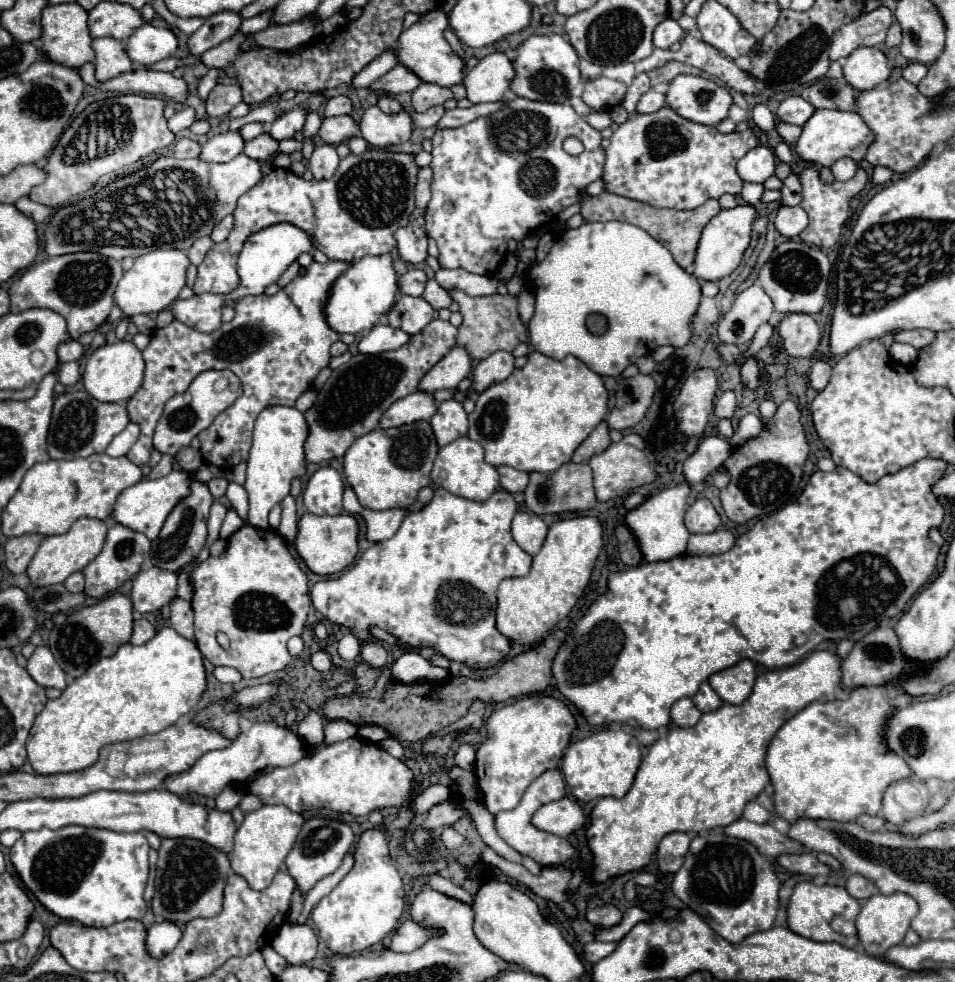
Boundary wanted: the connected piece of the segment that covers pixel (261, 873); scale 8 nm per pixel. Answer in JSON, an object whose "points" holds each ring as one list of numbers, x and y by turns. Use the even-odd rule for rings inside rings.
{"points":[[263,804,259,810,245,814,243,824,235,832,235,848,229,854,231,868,235,874,243,876,253,890,263,890,271,884,285,856,289,854,295,838,303,826,303,816,291,812,287,806]]}

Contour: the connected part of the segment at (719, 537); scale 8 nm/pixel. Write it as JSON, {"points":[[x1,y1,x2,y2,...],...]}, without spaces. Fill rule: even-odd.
{"points":[[715,530,711,534,691,534,687,552,695,556,723,554,731,550,733,544,735,544,735,536,729,530]]}

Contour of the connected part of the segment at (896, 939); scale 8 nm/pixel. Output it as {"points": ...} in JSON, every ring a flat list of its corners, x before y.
{"points":[[903,892,889,894,889,896,885,896,885,894,875,894,875,896,871,896,871,898,865,902,865,906,861,908,859,916,857,916,859,940,861,940,861,946,865,948,865,952,871,954,871,956,881,956,881,954,885,954,891,946,901,944,901,940,903,940,905,932,909,930,909,924,911,924,911,920,915,918,917,910,919,910,917,902,915,902,911,896,903,894]]}

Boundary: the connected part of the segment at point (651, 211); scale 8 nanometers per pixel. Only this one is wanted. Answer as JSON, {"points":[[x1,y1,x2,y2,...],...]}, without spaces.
{"points":[[601,192,599,196,593,198,583,198,581,200,581,216,585,222,603,222,603,220,621,220,621,222,629,222,635,224,639,228,643,228,649,236,653,236,657,242,661,242,675,258,675,262,681,268,689,268,695,260,695,250,697,250,697,242,699,236,705,228,705,224,717,216,721,212,721,206,717,200,707,200,703,206,695,208,695,210,671,210,671,208,655,208,649,206,645,202,637,202,631,198,623,198,611,192]]}

